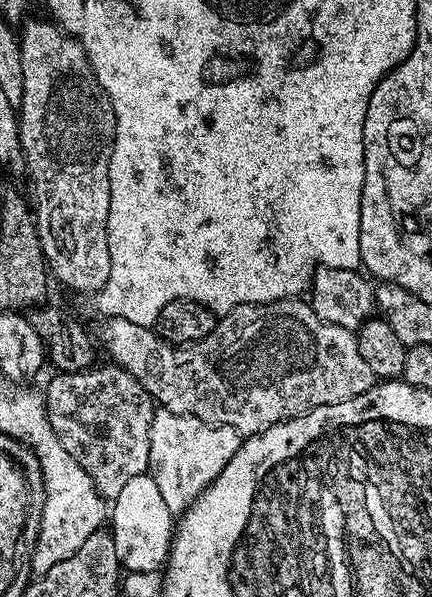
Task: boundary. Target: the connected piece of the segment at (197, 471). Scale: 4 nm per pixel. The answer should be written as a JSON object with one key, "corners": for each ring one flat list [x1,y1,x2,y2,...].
{"corners":[[163,407,157,408,152,420,152,443,154,446,154,456,160,465,161,481,164,484,161,489,162,497,166,501,166,506,173,515,184,515,201,493,212,484,212,480,219,475,230,463,230,459,240,449,242,438,235,429,225,425,210,426,204,421,195,419,185,419]]}

